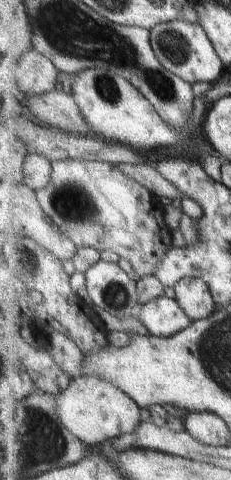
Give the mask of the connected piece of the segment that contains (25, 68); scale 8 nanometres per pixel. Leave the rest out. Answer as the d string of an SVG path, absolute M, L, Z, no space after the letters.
M33 49L20 55L20 96L37 97L53 93L61 72L45 55Z

